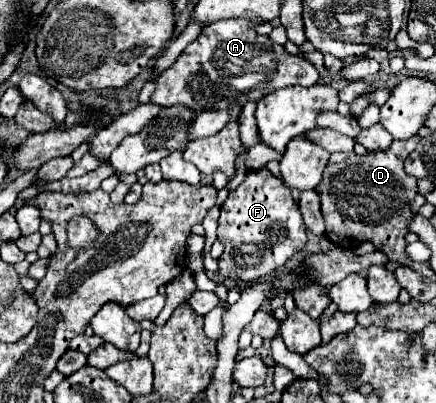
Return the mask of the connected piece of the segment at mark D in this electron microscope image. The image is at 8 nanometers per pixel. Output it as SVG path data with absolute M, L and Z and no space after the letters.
M419 136L409 140L393 140L387 150L369 152L365 156L331 154L317 192L327 224L325 236L333 244L355 250L361 242L369 240L393 264L405 264L405 236L409 234L407 224L413 218L411 202L417 196L417 178L405 174L403 162L417 146L417 140Z

